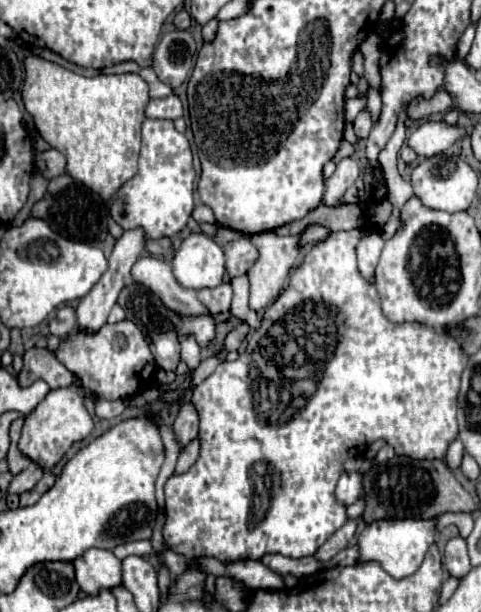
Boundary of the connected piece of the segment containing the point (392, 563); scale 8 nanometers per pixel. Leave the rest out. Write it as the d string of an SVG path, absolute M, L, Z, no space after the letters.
M437 517L435 519L379 519L375 523L369 523L363 533L359 535L359 549L361 557L359 561L379 561L381 567L395 579L407 577L415 573L431 547L439 539L437 531Z

